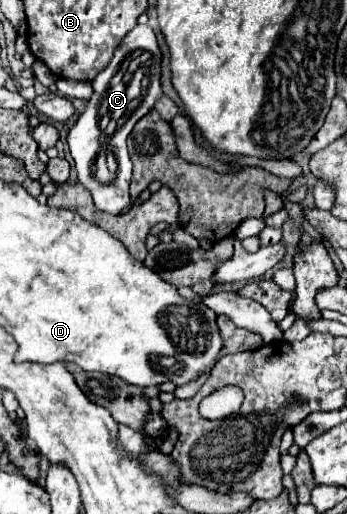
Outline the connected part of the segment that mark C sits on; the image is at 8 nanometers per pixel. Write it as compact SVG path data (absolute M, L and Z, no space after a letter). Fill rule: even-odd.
M149 24L135 26L115 50L115 56L109 62L107 70L103 70L99 78L95 78L95 94L91 96L87 110L69 130L67 144L75 160L79 184L83 184L91 192L93 202L101 212L117 216L135 204L135 200L129 196L131 160L127 152L127 136L131 134L137 120L141 120L163 96L161 58L163 54L153 28ZM107 158L115 160L115 174L109 174L111 164L107 164Z

